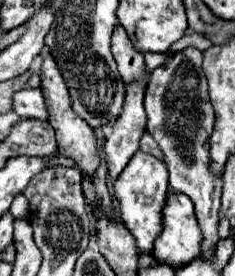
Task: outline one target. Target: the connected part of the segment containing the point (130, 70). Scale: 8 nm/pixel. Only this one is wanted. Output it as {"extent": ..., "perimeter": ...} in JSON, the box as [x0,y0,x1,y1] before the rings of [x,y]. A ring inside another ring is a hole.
{"extent":[111,24,145,82],"perimeter":[[[117,24],[117,28],[113,30],[111,52],[119,64],[119,74],[123,76],[125,82],[131,82],[133,78],[141,78],[145,74],[143,54],[133,48],[133,44],[131,44],[125,28],[121,28],[121,24]]]}

